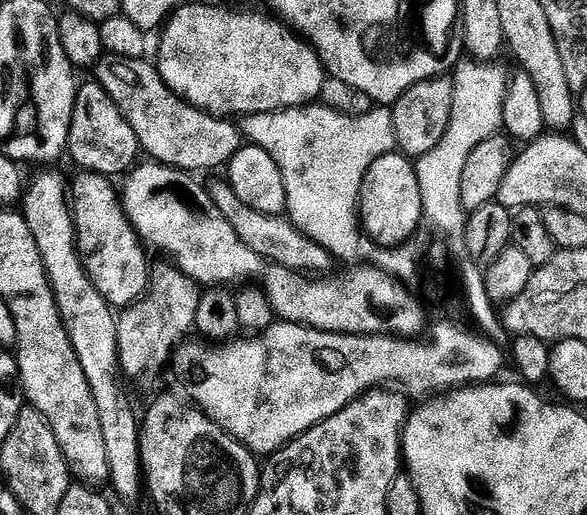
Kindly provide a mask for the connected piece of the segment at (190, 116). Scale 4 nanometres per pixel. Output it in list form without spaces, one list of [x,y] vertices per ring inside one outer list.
[[[103,53],[96,67],[96,81],[98,85],[112,96],[116,108],[132,124],[132,132],[136,132],[136,140],[143,151],[146,150],[153,161],[172,166],[178,170],[198,172],[196,170],[214,170],[217,166],[225,167],[230,157],[244,144],[244,135],[233,121],[222,116],[205,114],[189,102],[185,102],[180,95],[172,93],[168,84],[163,80],[157,65],[146,58],[125,58],[115,54]]]

